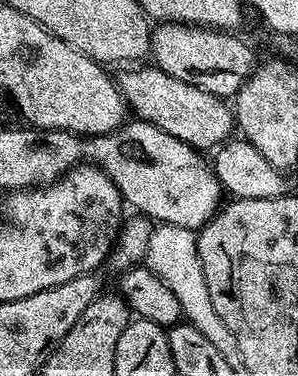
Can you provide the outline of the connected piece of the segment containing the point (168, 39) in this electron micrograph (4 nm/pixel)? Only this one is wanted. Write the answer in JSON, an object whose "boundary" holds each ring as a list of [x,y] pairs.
{"boundary":[[[163,23],[152,28],[151,59],[162,71],[171,73],[171,77],[179,77],[179,81],[187,81],[187,85],[195,85],[212,95],[233,97],[255,68],[252,49],[235,36],[220,29],[195,27],[192,23]]]}

